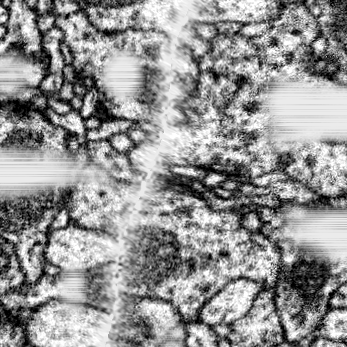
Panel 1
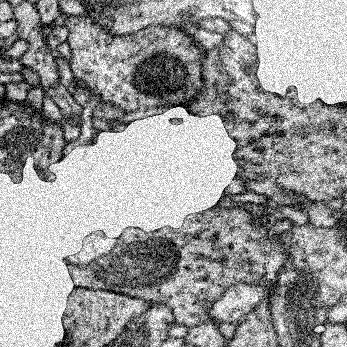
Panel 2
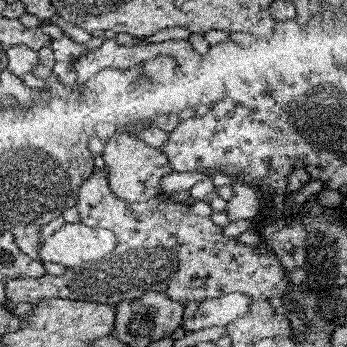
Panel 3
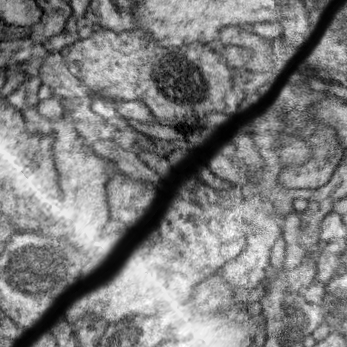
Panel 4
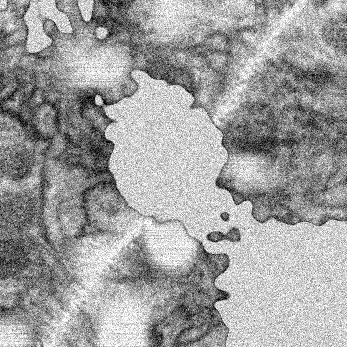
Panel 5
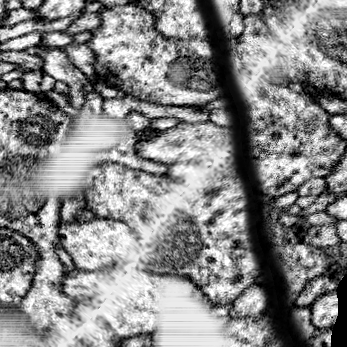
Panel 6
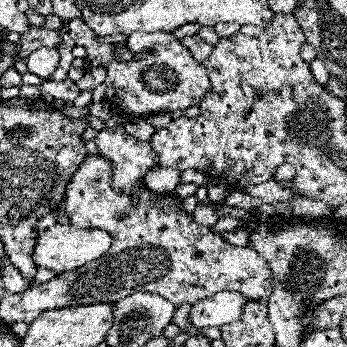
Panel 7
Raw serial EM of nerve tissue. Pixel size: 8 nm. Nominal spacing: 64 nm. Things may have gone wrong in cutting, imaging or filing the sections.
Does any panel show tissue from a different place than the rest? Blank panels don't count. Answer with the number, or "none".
none

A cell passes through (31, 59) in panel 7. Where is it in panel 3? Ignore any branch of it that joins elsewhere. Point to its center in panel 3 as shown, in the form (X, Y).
(20, 59)

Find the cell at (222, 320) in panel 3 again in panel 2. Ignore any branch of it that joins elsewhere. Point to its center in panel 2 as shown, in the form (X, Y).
(237, 301)

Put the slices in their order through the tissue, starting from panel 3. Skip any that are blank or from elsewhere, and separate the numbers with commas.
3, 7, 1, 2, 6, 5, 4

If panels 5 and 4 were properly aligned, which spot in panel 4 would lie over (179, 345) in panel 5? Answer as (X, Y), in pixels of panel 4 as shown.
(163, 343)

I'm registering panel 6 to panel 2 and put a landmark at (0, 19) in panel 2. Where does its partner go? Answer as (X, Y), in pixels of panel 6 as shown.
(2, 13)

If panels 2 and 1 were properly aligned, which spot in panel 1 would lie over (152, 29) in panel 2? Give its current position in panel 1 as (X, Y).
(156, 37)

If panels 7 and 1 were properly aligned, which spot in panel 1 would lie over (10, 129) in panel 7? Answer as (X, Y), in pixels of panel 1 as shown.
(10, 139)

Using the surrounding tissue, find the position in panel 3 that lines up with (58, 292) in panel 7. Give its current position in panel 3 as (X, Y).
(70, 281)

